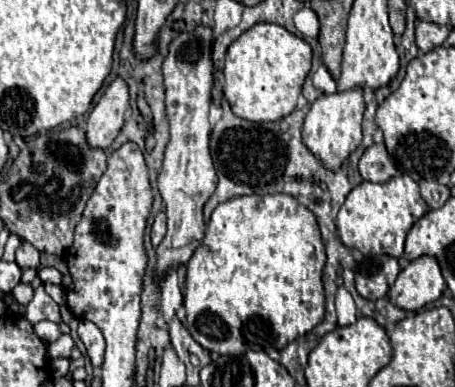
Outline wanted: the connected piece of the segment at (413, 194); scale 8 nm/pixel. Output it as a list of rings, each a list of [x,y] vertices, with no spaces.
[[[396,175],[386,183],[362,181],[350,191],[346,203],[340,207],[340,213],[336,217],[336,227],[346,247],[358,249],[364,255],[386,253],[392,257],[400,257],[404,253],[404,239],[410,227],[426,211],[428,205],[420,197],[418,185],[410,179],[410,175]]]

